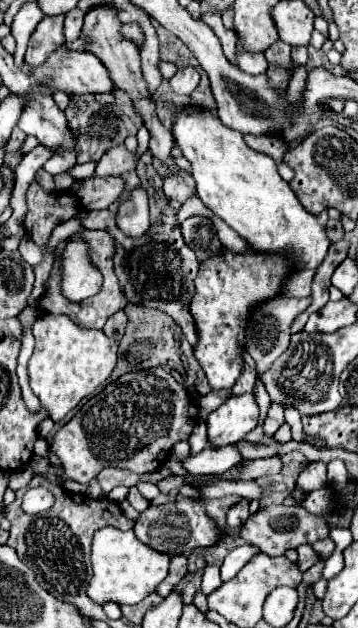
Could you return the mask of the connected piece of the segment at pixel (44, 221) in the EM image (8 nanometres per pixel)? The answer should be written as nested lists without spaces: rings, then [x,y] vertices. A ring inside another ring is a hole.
[[[38,182],[28,188],[28,214],[26,214],[26,232],[36,244],[46,244],[50,232],[60,222],[66,222],[72,216],[78,216],[76,200],[70,192],[52,192],[46,194]]]

